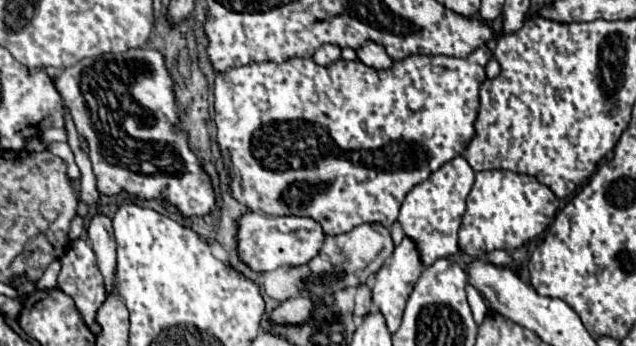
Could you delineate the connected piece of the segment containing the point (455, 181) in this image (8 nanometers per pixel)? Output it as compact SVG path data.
M455 157L447 161L441 169L431 173L427 181L415 185L407 193L397 221L401 223L405 235L415 241L421 263L425 267L433 265L437 259L459 253L459 227L465 215L465 203L473 183L475 183L475 171L467 165L463 157Z

